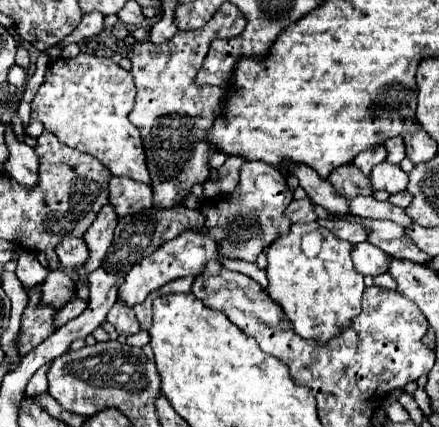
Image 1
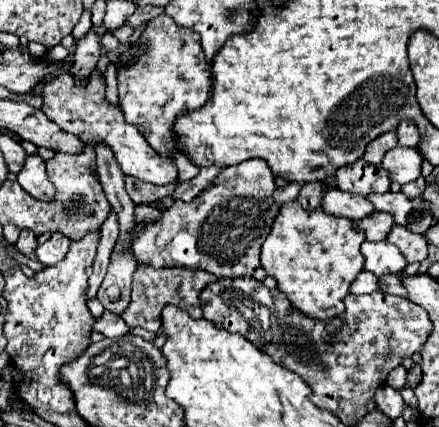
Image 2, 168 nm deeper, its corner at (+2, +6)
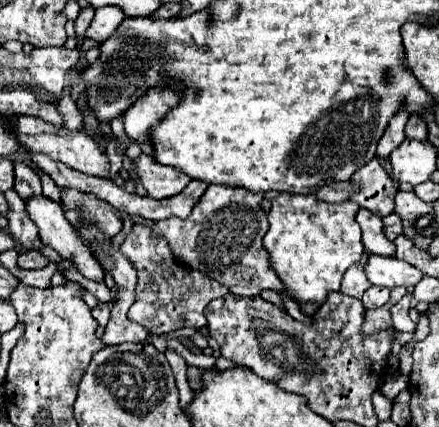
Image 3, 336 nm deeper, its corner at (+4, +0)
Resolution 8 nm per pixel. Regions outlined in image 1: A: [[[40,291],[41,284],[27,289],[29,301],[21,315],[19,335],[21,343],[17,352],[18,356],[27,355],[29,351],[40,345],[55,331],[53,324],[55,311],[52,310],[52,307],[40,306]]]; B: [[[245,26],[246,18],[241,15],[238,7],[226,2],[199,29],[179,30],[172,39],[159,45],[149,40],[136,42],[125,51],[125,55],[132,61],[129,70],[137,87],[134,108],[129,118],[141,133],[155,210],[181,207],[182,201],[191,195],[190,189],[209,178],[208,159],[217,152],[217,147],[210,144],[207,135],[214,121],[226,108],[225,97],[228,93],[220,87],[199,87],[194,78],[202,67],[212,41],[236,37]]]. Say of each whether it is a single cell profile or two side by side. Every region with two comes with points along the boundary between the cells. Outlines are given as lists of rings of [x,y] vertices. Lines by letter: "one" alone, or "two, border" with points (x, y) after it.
A: one
B: one

